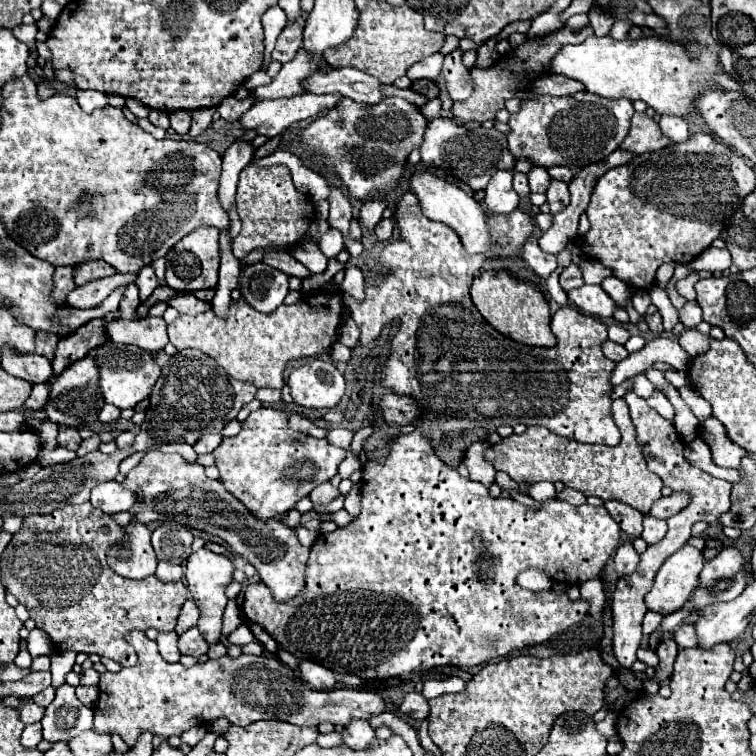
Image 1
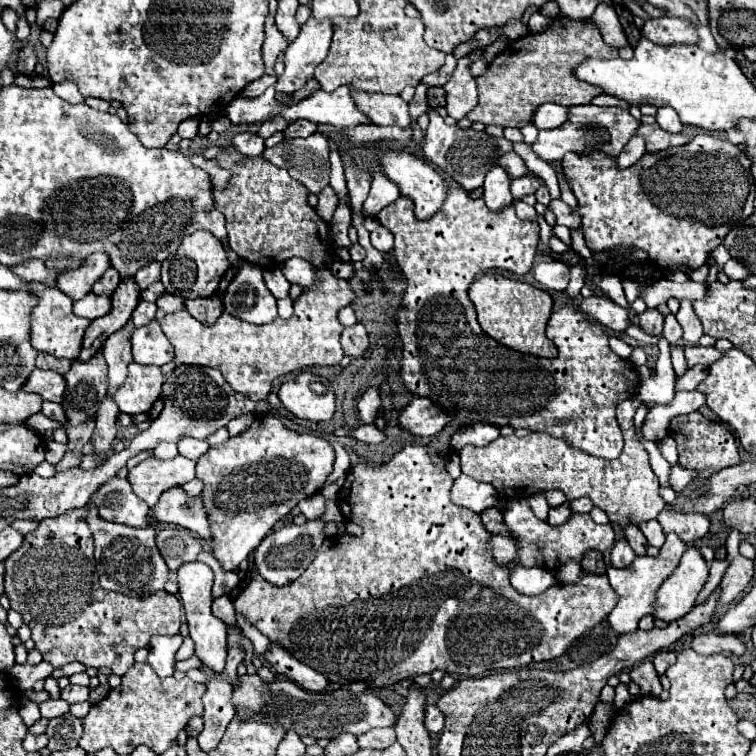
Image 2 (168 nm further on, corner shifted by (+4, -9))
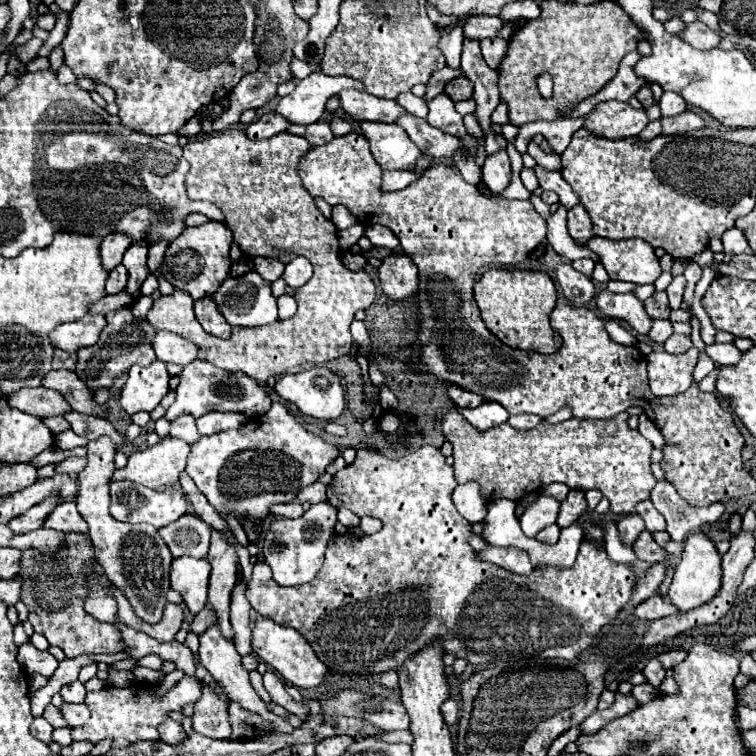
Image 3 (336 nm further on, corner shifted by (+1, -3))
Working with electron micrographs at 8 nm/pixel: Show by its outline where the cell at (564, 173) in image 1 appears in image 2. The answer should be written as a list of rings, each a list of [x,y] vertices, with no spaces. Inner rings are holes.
[[[516,152],[504,154],[504,156],[500,158],[500,164],[502,164],[502,168],[506,170],[506,174],[508,174],[510,178],[522,178],[522,176],[534,174],[534,172],[526,166],[526,162],[524,162]]]

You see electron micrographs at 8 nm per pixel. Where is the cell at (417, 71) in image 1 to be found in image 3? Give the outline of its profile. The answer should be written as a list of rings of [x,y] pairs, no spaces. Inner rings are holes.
[[[455,24],[451,28],[441,30],[439,28],[439,50],[443,52],[447,66],[459,68],[459,56],[461,56],[461,42],[463,42],[463,24]]]

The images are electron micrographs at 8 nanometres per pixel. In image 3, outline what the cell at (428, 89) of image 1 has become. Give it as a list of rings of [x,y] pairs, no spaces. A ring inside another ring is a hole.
[[[459,76],[455,80],[451,80],[445,88],[445,94],[453,100],[453,102],[459,102],[459,100],[469,100],[473,96],[471,92],[471,80],[467,80],[465,76]]]

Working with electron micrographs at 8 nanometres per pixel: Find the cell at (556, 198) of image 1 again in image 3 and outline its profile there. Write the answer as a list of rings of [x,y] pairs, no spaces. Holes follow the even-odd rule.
[[[583,206],[579,208],[571,208],[569,210],[569,234],[571,238],[579,244],[579,246],[585,246],[595,234],[593,234],[593,224],[591,224],[591,218],[587,214],[587,210]]]

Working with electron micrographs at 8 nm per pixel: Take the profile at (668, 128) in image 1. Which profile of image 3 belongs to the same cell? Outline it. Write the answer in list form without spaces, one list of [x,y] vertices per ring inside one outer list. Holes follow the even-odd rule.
[[[663,92],[659,100],[659,108],[661,108],[661,116],[675,116],[687,110],[687,102],[677,92]]]

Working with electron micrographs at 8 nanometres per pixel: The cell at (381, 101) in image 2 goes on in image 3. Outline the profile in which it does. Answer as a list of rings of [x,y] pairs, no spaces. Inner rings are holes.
[[[405,114],[405,116],[399,118],[397,124],[401,128],[405,128],[409,138],[427,156],[449,160],[449,158],[455,156],[455,152],[463,152],[463,144],[457,136],[445,134],[445,132],[429,126],[427,120],[423,120],[423,118],[417,118],[413,114]]]

